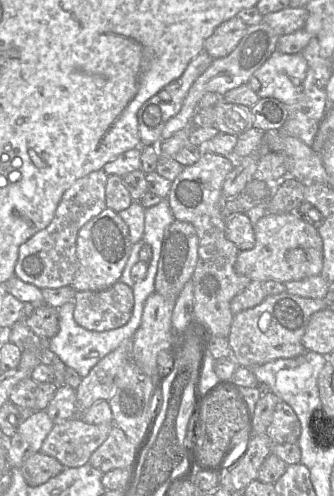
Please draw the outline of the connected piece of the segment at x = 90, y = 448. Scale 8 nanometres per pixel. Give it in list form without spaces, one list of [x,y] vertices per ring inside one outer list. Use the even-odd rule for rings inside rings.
[[[74,417],[53,426],[40,452],[55,458],[64,468],[81,467],[107,439],[113,426],[114,423],[89,424]]]

